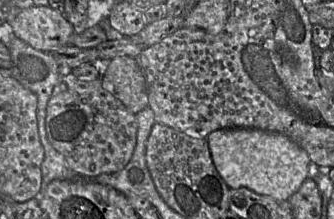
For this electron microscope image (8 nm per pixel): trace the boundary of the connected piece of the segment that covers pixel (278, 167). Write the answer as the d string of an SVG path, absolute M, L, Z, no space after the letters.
M254 128L218 129L207 136L213 164L230 189L248 188L278 202L287 201L308 178L310 158L292 139Z

